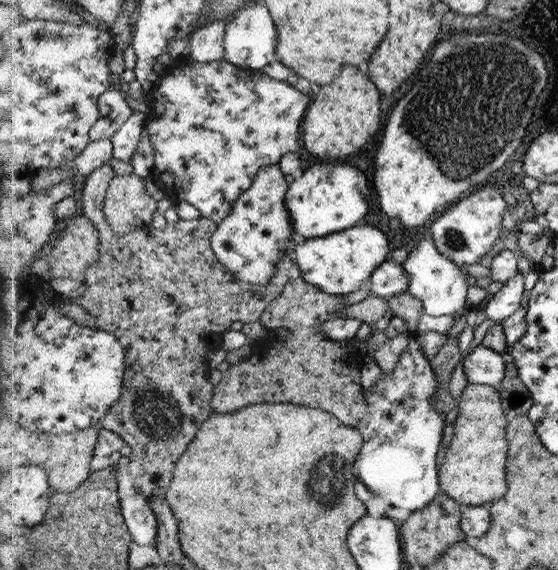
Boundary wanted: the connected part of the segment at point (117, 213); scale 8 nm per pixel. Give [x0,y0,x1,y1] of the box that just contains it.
[105,172,159,235]

